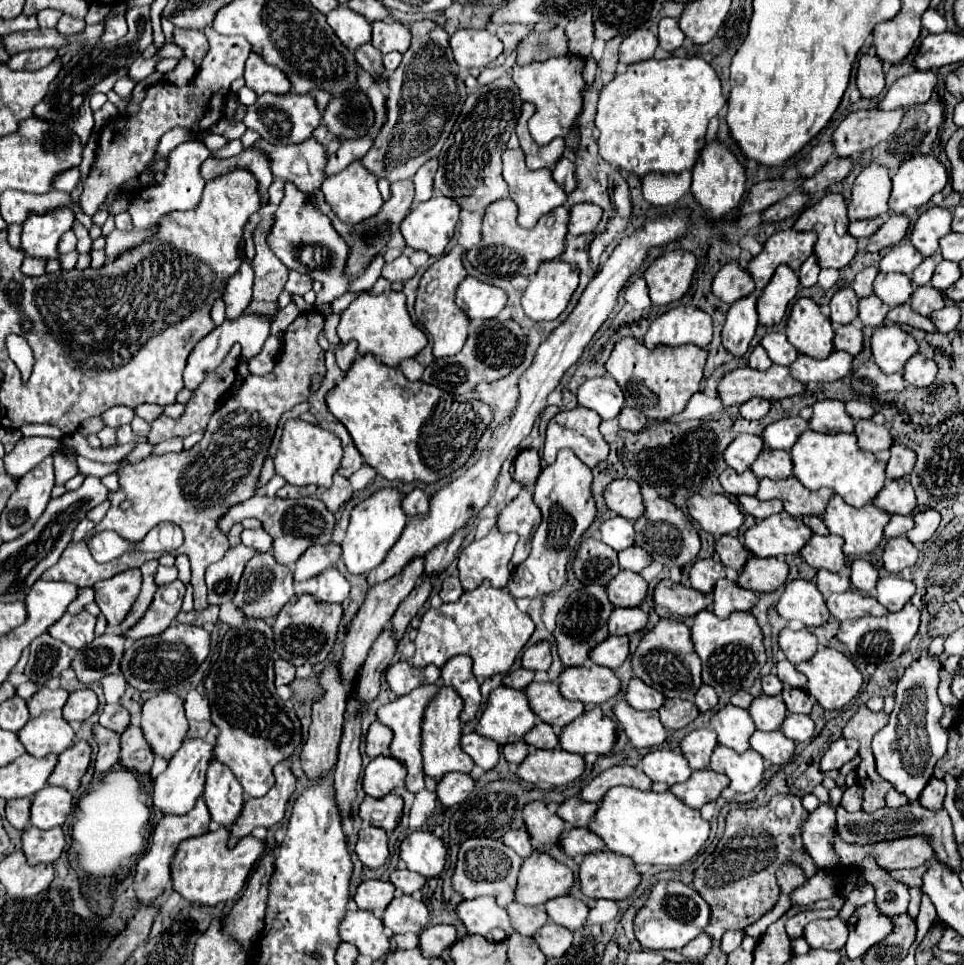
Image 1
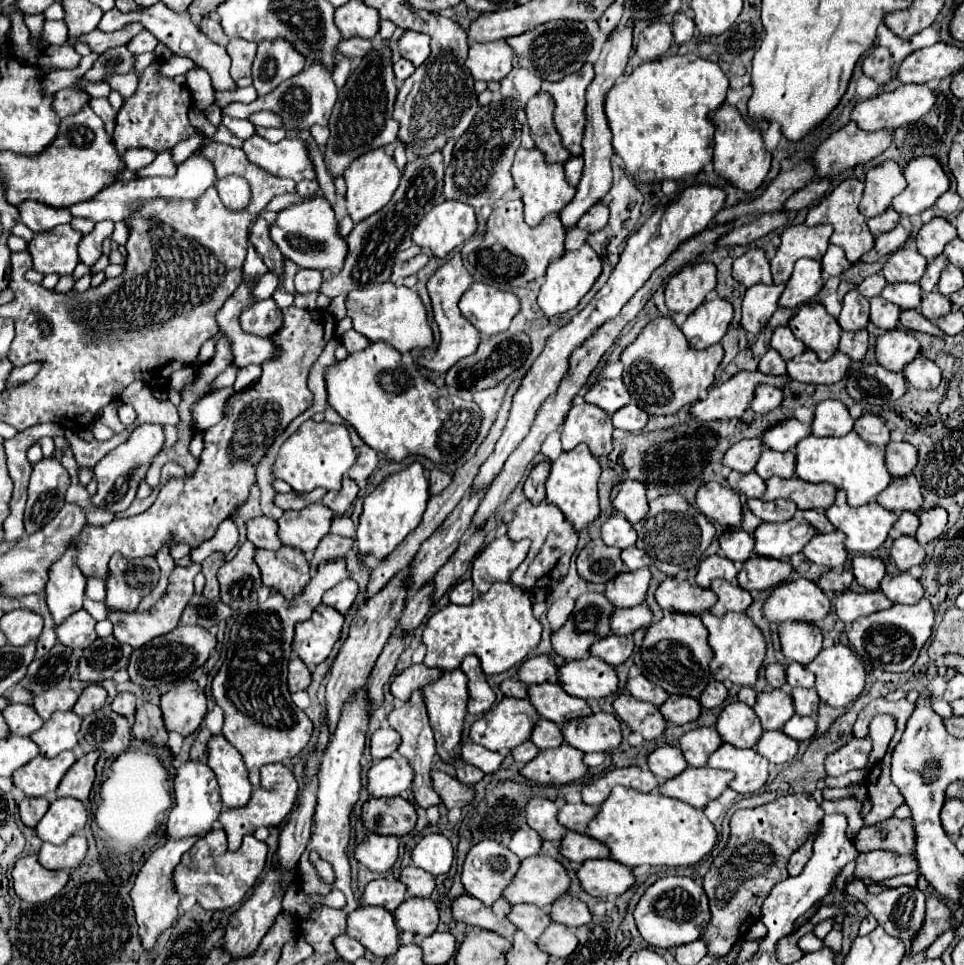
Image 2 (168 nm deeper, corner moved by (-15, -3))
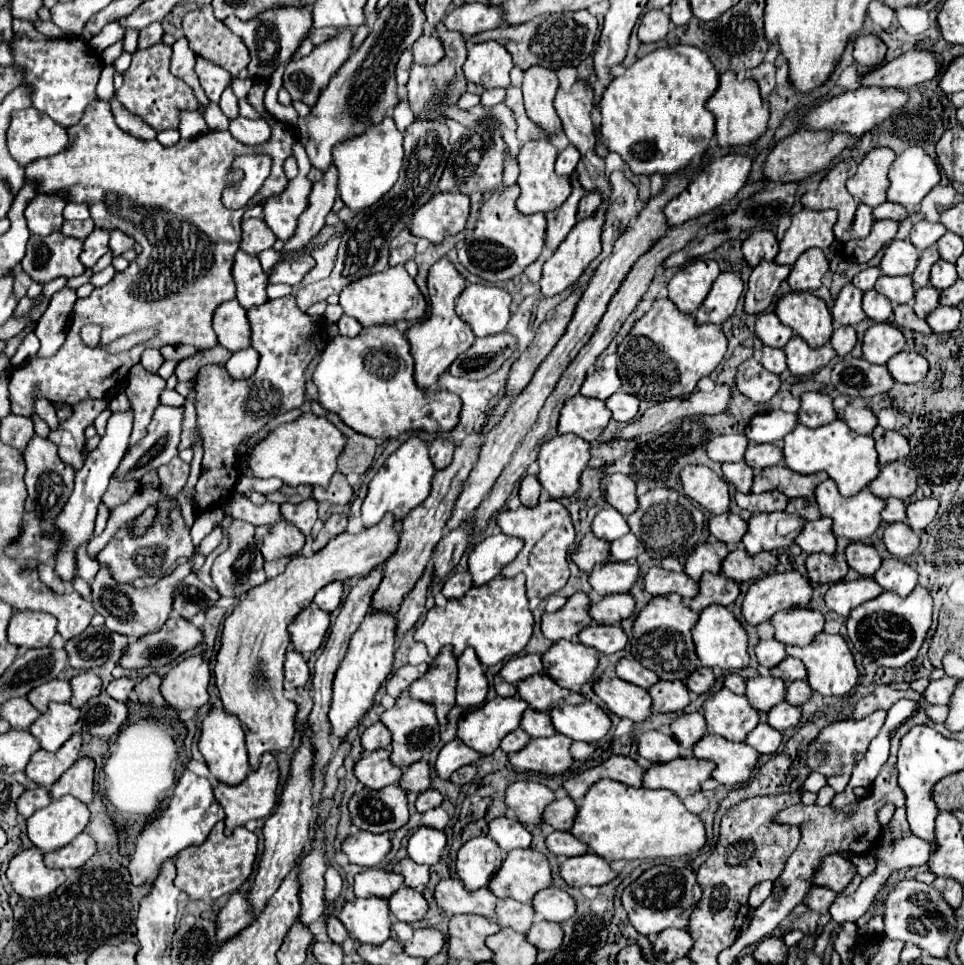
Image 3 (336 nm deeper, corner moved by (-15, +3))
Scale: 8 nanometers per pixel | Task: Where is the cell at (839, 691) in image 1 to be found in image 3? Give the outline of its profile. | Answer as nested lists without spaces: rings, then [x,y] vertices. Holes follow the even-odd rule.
[[[820,632],[816,636],[814,644],[810,644],[806,648],[788,648],[788,654],[796,656],[804,662],[804,666],[808,670],[808,684],[824,696],[848,696],[854,690],[854,686],[858,684],[860,674],[858,674],[854,656],[840,634]]]

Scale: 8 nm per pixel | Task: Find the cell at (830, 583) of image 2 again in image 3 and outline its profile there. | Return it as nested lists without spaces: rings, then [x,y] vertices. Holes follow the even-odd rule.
[[[810,554],[806,560],[808,578],[812,584],[834,584],[844,580],[848,572],[846,560],[828,554]]]

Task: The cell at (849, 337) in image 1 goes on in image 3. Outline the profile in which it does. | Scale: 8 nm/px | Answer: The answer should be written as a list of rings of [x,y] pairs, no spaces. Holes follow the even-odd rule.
[[[836,326],[830,338],[832,346],[836,348],[838,356],[846,356],[856,346],[856,328],[854,326]]]

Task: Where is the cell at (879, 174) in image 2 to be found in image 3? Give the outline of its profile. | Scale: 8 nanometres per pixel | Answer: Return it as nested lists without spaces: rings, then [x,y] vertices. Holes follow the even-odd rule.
[[[876,148],[866,154],[866,158],[858,164],[856,176],[846,182],[848,192],[862,204],[876,208],[878,204],[886,202],[886,190],[890,186],[888,170],[896,154],[888,148]]]

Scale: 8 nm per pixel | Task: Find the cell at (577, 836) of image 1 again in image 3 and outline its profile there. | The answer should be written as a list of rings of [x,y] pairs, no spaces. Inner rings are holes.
[[[552,832],[546,836],[546,846],[550,852],[554,852],[556,856],[580,856],[588,852],[588,844],[582,844],[580,840],[576,840],[576,836],[572,836],[570,832]]]

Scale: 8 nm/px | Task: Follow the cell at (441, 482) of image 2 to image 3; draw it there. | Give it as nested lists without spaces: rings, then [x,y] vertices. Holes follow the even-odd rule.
[[[436,438],[434,442],[430,442],[428,448],[430,448],[430,460],[436,470],[444,470],[452,462],[454,444],[448,438]]]

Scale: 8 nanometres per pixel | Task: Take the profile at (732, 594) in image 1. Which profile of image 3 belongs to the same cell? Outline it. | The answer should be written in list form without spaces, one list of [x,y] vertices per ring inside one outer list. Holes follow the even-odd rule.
[[[704,572],[700,578],[700,592],[688,604],[694,612],[702,612],[710,604],[730,606],[740,596],[740,584],[726,578],[724,574],[710,574]]]

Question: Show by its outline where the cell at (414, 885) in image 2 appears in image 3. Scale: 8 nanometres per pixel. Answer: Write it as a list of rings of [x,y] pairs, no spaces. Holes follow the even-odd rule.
[[[404,858],[394,866],[394,872],[404,876],[404,884],[414,888],[414,890],[422,890],[428,884],[428,866],[416,864],[412,858]]]

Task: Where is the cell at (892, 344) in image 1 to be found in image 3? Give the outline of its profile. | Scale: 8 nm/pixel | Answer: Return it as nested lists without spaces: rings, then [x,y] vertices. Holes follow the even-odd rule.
[[[888,322],[874,324],[872,328],[868,328],[862,340],[864,358],[872,364],[882,364],[882,366],[886,366],[888,360],[898,352],[902,352],[904,348],[906,348],[906,338],[902,330]]]

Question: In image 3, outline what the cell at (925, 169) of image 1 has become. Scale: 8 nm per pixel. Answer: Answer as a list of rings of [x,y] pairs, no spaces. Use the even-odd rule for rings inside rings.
[[[908,148],[894,160],[888,176],[888,200],[914,208],[934,186],[938,186],[940,168],[922,148]]]

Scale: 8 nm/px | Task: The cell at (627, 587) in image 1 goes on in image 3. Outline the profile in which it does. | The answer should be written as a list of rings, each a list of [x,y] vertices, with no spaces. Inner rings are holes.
[[[608,562],[598,564],[590,574],[590,586],[598,596],[626,594],[636,584],[640,576],[640,564],[632,562]]]

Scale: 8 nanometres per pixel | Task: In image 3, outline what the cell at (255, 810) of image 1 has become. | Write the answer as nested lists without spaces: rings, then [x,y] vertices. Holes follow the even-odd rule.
[[[264,754],[262,756],[262,762],[260,762],[260,768],[256,772],[252,772],[244,784],[240,784],[238,788],[228,788],[226,784],[218,784],[214,788],[214,796],[216,800],[220,802],[220,806],[224,808],[226,812],[226,830],[224,834],[230,836],[234,828],[246,824],[248,820],[258,820],[258,818],[266,818],[272,814],[276,802],[278,802],[278,796],[276,796],[276,788],[278,788],[278,782],[280,782],[280,768],[278,768],[278,762],[274,758],[274,754]]]

